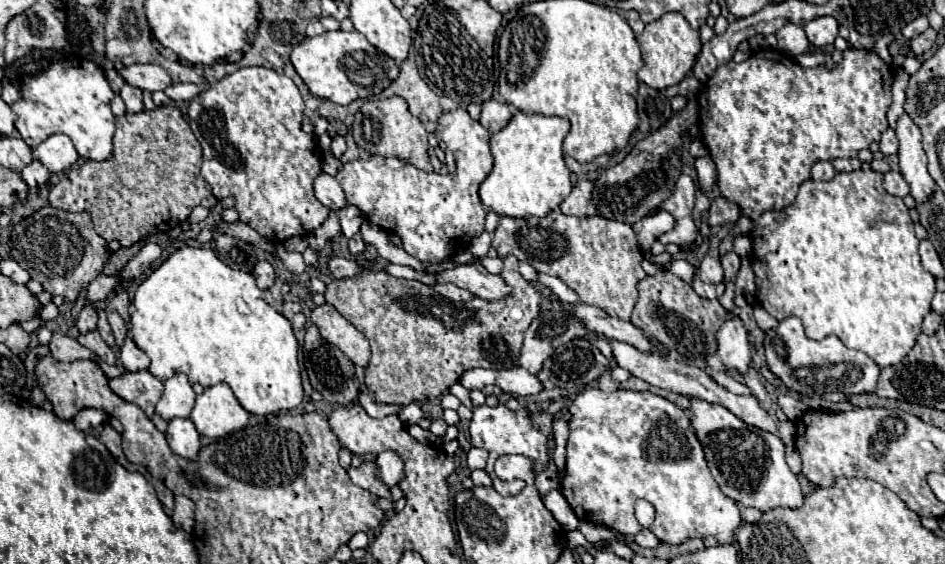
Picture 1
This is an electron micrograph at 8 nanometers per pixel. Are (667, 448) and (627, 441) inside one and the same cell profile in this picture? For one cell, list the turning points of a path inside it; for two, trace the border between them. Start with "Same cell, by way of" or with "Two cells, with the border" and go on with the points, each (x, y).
Same cell, by way of (645, 441)

